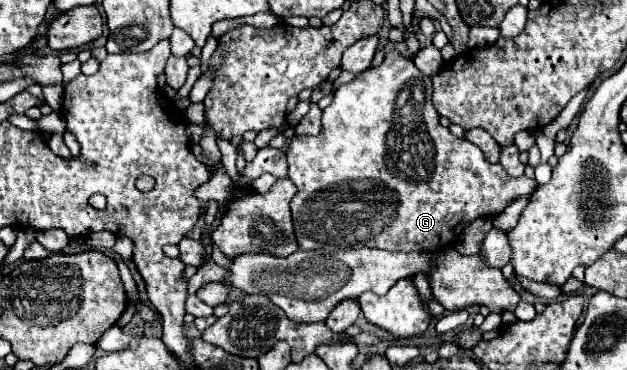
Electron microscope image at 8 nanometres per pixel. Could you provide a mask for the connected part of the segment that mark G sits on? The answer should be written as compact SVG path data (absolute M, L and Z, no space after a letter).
M387 53L385 61L379 67L371 67L367 71L363 71L361 75L357 75L351 83L341 85L335 91L335 99L333 103L323 109L323 129L319 135L311 137L311 135L295 135L289 145L287 145L287 161L289 161L289 179L295 183L297 187L297 195L291 201L291 213L293 213L293 227L295 227L295 237L299 243L301 251L343 251L343 249L363 249L363 247L375 247L375 249L385 249L385 251L427 251L427 249L439 249L447 243L453 243L460 233L477 217L497 217L511 199L521 197L521 195L529 195L535 191L537 183L535 179L529 179L527 175L521 177L509 177L505 173L505 169L501 169L499 163L489 163L485 159L485 155L481 153L481 149L465 139L459 139L455 135L451 135L451 131L447 127L443 127L439 123L439 113L433 109L431 103L431 79L427 75L423 75L413 61L409 61L407 57L399 55L399 53Z

